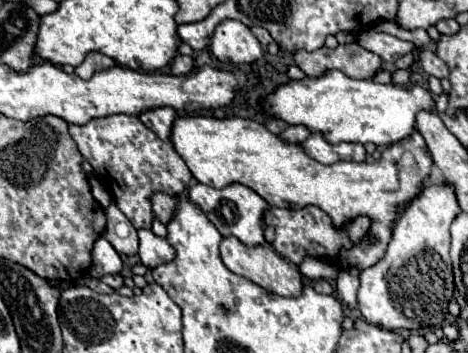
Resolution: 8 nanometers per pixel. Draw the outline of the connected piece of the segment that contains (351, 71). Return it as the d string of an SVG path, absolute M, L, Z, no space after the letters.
M356 41L338 45L336 49L320 47L312 53L298 49L294 51L294 61L308 77L318 77L326 69L338 69L352 79L372 79L382 67L382 59L360 47Z

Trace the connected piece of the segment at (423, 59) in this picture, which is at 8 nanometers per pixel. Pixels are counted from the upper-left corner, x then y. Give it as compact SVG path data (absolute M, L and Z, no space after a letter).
M420 49L418 55L420 55L420 63L422 63L422 67L424 67L424 71L428 75L434 75L438 79L446 79L448 77L448 65L436 53L432 53L428 49Z

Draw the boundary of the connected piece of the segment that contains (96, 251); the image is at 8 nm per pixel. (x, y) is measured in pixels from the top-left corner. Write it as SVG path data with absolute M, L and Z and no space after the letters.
M98 237L94 243L94 249L92 249L90 275L100 277L100 275L108 275L108 273L120 273L120 269L122 269L122 261L120 261L116 249L104 237Z

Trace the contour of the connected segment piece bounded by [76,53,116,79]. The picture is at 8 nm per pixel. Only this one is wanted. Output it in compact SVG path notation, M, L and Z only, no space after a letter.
M90 53L90 55L84 59L84 63L82 63L80 67L76 67L76 75L82 77L82 79L90 79L96 71L110 69L110 67L114 67L114 65L116 65L116 63L114 63L110 57L102 55L102 53Z

